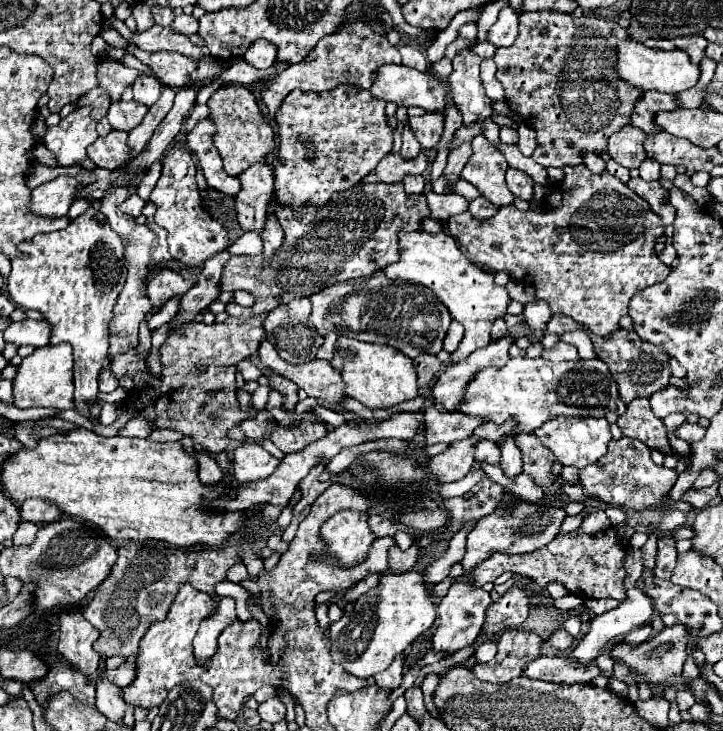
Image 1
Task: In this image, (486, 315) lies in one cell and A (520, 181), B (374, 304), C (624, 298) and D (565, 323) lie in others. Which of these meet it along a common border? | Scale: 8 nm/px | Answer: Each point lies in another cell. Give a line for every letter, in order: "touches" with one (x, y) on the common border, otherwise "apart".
A: apart
B: touches (421, 285)
C: touches (466, 254)
D: apart

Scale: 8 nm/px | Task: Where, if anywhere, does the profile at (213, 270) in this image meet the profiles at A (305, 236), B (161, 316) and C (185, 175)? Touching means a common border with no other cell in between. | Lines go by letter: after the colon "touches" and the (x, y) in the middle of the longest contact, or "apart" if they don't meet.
A: touches (221, 274)
B: touches (178, 307)
C: touches (212, 257)

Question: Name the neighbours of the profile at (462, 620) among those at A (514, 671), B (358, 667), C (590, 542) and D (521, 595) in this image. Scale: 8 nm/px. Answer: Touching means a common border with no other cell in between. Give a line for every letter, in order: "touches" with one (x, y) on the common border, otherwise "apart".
A: apart
B: touches (436, 609)
C: touches (472, 584)
D: touches (484, 616)

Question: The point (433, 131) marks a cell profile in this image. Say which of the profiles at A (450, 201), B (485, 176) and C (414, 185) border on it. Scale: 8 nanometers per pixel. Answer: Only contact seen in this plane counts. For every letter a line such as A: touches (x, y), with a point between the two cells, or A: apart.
A: apart
B: apart
C: apart

